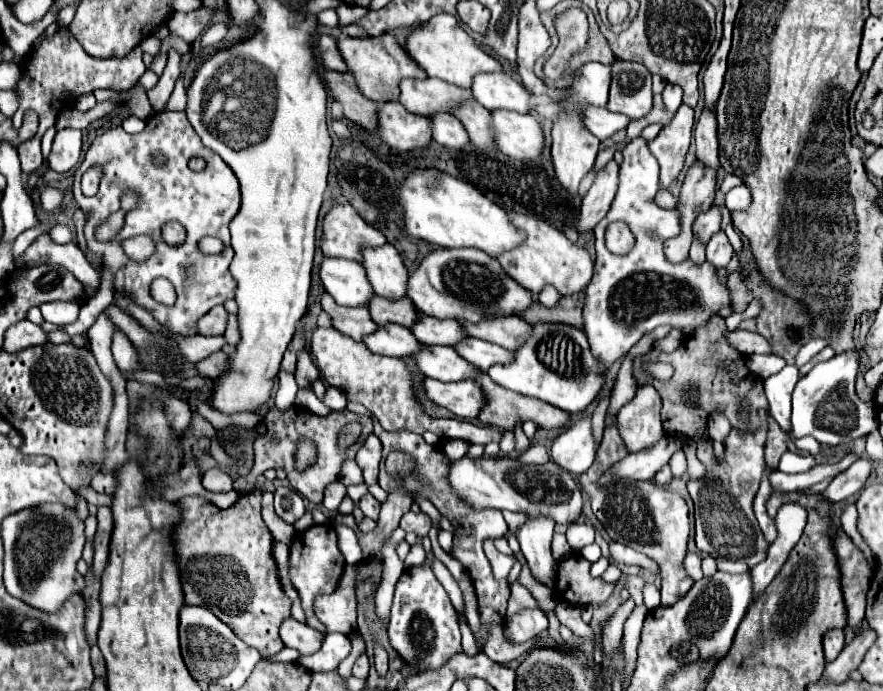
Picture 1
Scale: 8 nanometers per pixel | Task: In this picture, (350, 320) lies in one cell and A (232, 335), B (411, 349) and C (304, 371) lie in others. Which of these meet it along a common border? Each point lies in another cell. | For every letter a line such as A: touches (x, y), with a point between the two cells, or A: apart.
A: apart
B: touches (370, 333)
C: apart

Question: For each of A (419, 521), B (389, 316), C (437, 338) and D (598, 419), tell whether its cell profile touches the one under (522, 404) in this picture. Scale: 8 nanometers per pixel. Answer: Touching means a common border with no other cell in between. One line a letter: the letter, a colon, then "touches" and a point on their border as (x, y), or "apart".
A: apart
B: apart
C: apart
D: apart

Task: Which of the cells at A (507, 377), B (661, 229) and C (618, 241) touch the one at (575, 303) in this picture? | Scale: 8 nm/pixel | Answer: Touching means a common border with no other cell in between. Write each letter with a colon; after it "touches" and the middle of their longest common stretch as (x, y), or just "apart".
A: touches (559, 324)
B: touches (582, 311)
C: apart

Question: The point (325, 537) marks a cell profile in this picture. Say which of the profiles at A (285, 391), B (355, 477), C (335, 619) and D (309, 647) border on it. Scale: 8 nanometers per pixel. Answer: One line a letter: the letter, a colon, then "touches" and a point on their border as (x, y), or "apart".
A: apart
B: apart
C: touches (326, 594)
D: touches (314, 628)

